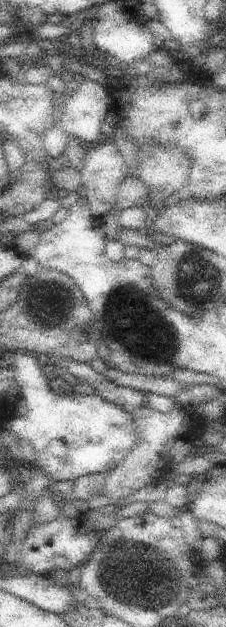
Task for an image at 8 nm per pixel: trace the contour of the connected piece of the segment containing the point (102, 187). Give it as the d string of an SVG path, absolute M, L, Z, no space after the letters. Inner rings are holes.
M108 141L89 150L80 174L92 216L106 219L121 182L129 174L127 162L114 142Z

